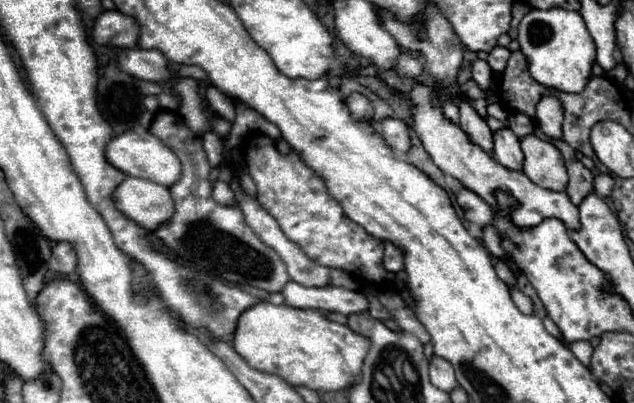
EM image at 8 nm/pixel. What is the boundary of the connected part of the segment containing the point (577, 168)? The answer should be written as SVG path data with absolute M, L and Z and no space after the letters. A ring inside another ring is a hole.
M551 138L551 144L557 146L557 150L563 154L565 168L569 172L569 186L565 192L573 204L581 204L585 194L593 190L593 174L575 158L575 150L567 142Z

